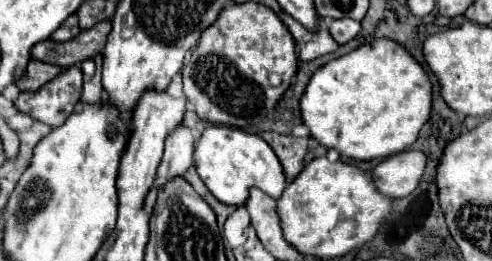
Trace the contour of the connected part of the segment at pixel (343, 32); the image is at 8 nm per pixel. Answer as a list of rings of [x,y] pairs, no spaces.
[[[336,19],[336,21],[332,21],[332,25],[330,25],[330,33],[332,33],[332,37],[334,37],[340,45],[348,43],[350,39],[354,39],[354,37],[358,35],[358,31],[360,31],[360,23],[354,21],[354,19]]]

